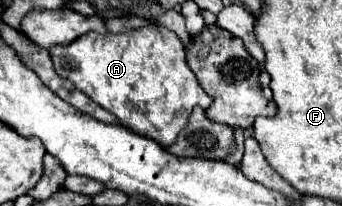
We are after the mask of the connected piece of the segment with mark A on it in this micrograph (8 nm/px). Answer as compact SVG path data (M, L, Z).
M145 26L137 30L129 30L125 34L85 34L77 38L69 46L55 46L49 50L55 72L67 80L71 80L85 96L89 96L93 102L97 102L101 108L109 110L117 116L117 120L131 128L133 132L147 136L161 146L169 148L175 144L179 132L185 130L185 124L189 120L189 114L195 106L209 108L213 102L209 94L203 92L203 88L197 84L197 78L193 76L191 68L185 60L185 48L175 32L163 28L163 26Z

